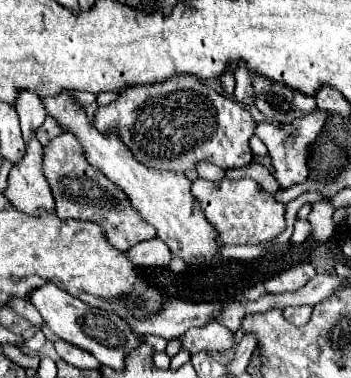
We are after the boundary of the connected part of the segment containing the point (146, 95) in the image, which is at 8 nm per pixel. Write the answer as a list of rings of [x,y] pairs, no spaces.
[[[176,75],[156,85],[124,89],[116,101],[98,109],[94,125],[104,133],[118,127],[136,159],[156,169],[184,173],[192,171],[202,159],[222,169],[234,169],[252,161],[249,141],[256,129],[252,115],[240,103],[202,85],[192,75]]]

